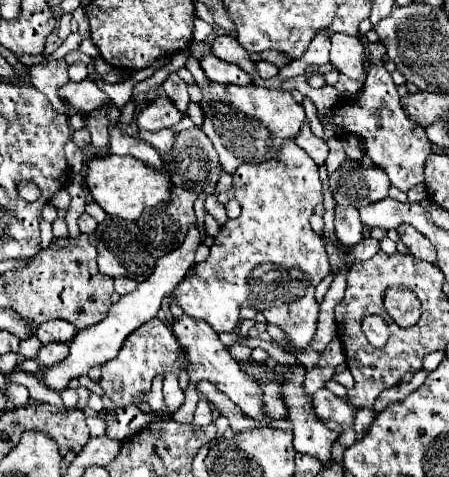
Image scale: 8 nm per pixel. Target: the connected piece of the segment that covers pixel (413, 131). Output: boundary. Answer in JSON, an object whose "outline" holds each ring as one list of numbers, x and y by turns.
{"outline":[[372,43,368,45,368,53,372,67,368,71,362,93,356,99,340,97,332,107,330,121,338,135,358,135,364,141,364,151,374,161,374,165,386,171,394,187,408,191,424,181,424,163,432,149,428,137,424,135,424,129,414,125,400,107,400,95,396,91,392,75,384,69,386,47,382,43]]}

